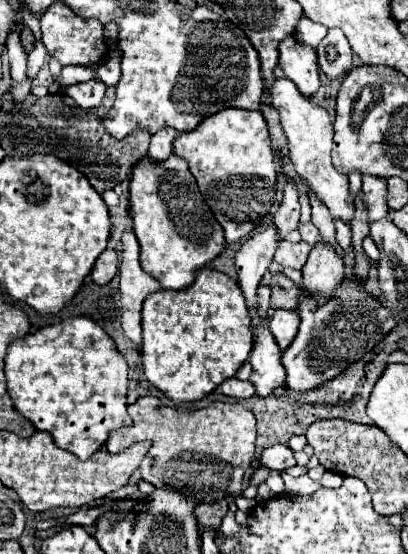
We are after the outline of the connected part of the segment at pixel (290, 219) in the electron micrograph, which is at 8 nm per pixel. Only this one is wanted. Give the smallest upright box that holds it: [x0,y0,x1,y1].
[274,179,300,241]

